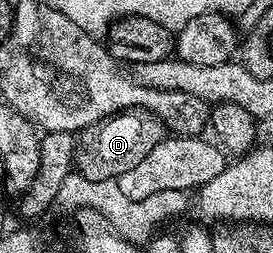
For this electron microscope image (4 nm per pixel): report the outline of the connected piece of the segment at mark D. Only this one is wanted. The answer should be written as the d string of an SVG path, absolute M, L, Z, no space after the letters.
M126 109L123 113L115 113L111 117L105 117L102 121L95 122L82 129L77 137L77 146L73 152L73 163L76 172L81 173L92 181L112 181L123 171L131 171L160 141L164 141L167 130L164 123L155 115L151 115L146 109Z

